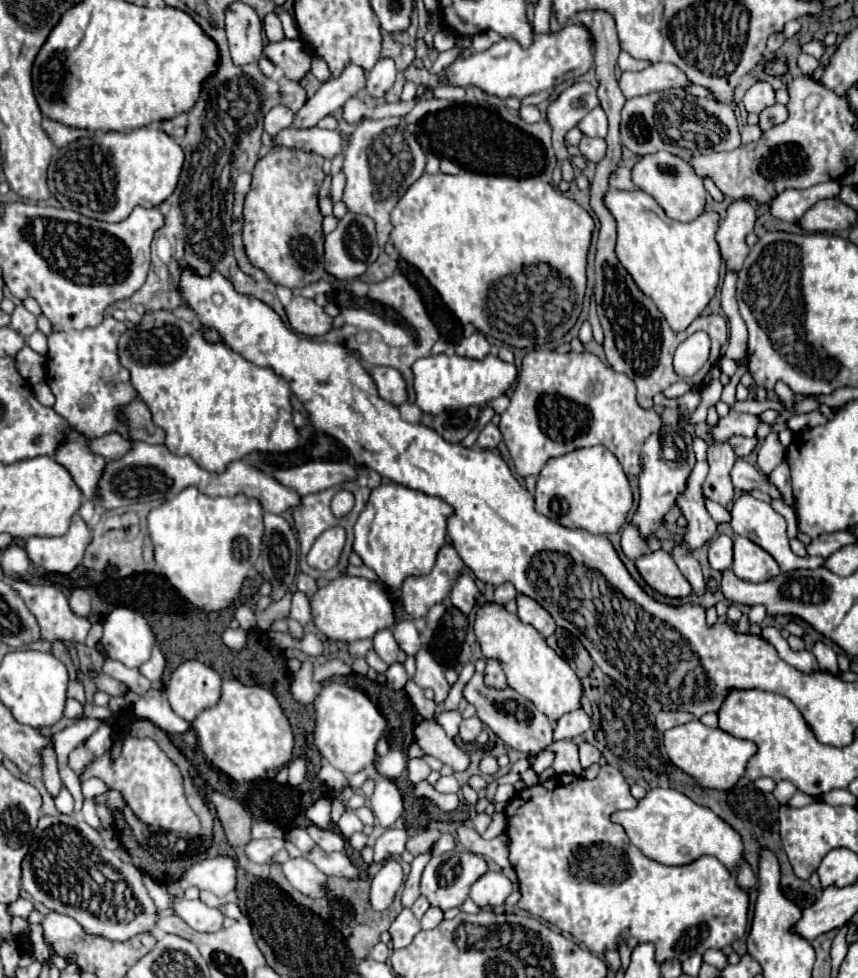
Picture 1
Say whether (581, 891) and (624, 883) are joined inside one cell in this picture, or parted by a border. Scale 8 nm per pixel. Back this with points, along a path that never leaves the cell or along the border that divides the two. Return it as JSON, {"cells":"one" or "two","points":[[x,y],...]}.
{"cells":"one","points":[[604,898]]}

